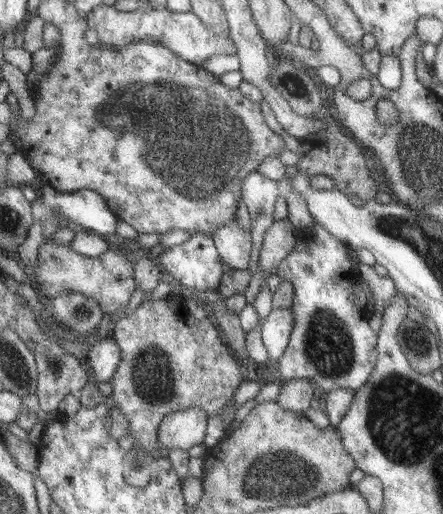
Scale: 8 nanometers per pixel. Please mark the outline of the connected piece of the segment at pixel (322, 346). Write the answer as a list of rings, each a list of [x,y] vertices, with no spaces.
[[[314,223],[312,230],[298,233],[295,251],[277,269],[277,276],[294,284],[294,322],[284,354],[275,365],[270,365],[270,374],[262,375],[259,381],[266,383],[286,383],[295,379],[309,379],[319,386],[319,389],[330,391],[340,388],[358,390],[366,385],[374,372],[379,354],[376,352],[376,333],[368,320],[362,316],[360,308],[354,304],[354,286],[356,286],[356,270],[352,270],[350,262],[352,254],[346,243],[336,239],[330,231]]]

